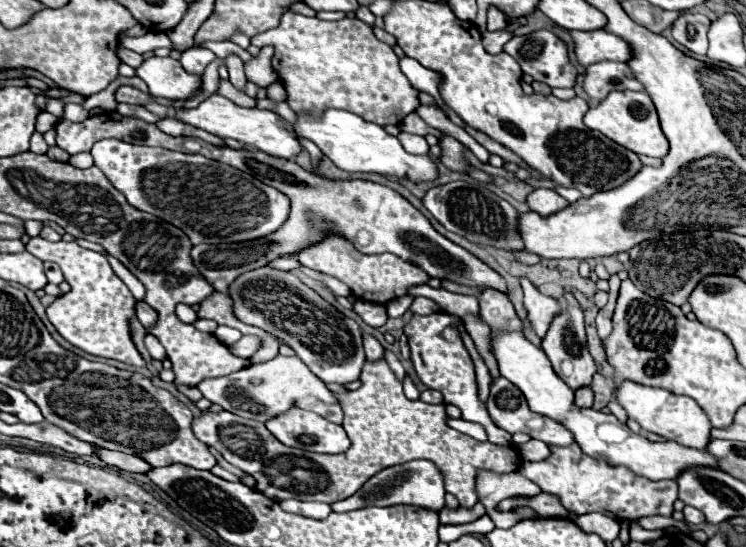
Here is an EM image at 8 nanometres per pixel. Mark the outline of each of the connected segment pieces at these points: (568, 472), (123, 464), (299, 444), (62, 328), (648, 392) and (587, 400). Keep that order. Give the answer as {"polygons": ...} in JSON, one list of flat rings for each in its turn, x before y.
{"polygons":[[[577,442,569,446,549,446,551,454,541,462,523,462,519,472,535,482,541,492,559,498,565,510,581,516,589,512,599,512,615,520,637,520,643,516,671,516,673,502,677,500,677,482,675,480,659,480,653,482,649,478,633,474,627,466,611,466,605,458,593,458,583,454]],[[97,448,97,454,103,462,107,462,107,466,113,466,117,470,137,472,137,474,147,474,151,470,151,466,139,456,129,456,123,452,111,452,111,450,103,450,103,448]],[[289,408,267,420,267,430,285,446,319,454,341,454,349,448,349,438,339,424,331,424,315,412]],[[39,236,29,240,27,250,43,262,55,262,61,268,65,280,71,284,71,292,63,294,47,308,51,324,67,342,93,356,119,360,129,366,145,366,145,360,137,352,129,334,129,318,135,316,135,298,115,276,105,254,81,248,75,240,49,242]],[[623,382,617,390,617,402,627,410,629,418,637,420,639,426,647,432,659,434,665,440,675,440,681,446,705,450,711,442,711,422,707,414,697,406,695,400,687,396,677,396,667,390,651,388,651,386,635,386,633,382]],[[577,390,575,392,575,406,591,408,593,406,593,392,591,390]]]}

